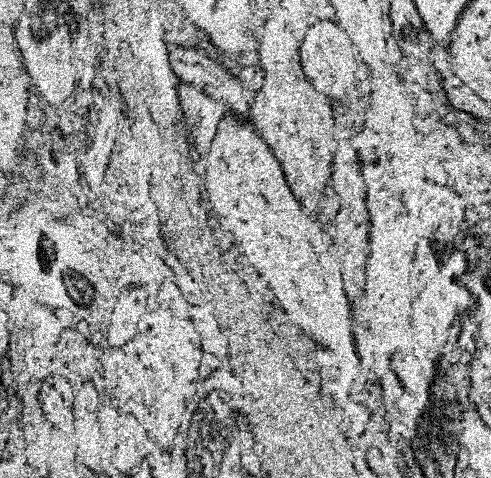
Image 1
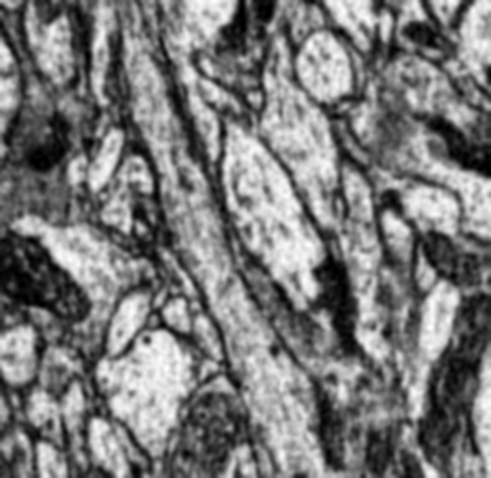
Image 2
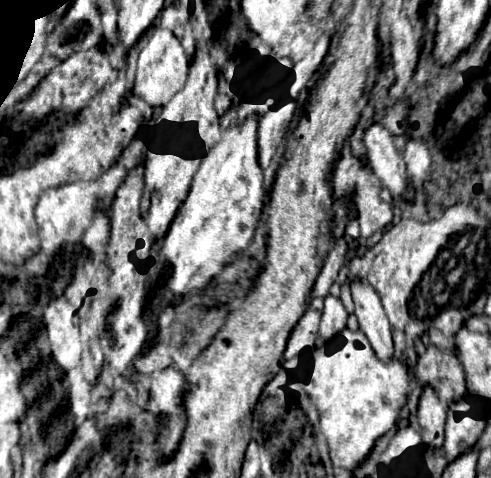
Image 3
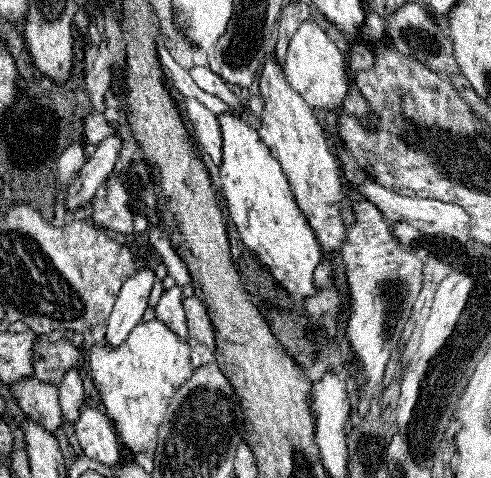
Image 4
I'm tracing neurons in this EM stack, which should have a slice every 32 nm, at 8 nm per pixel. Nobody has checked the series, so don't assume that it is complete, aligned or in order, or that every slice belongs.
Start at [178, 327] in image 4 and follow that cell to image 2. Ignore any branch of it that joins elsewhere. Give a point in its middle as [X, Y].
[175, 314]

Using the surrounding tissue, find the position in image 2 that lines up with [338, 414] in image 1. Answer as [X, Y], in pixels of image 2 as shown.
[340, 420]

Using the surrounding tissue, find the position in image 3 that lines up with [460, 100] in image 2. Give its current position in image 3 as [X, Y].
[38, 95]

